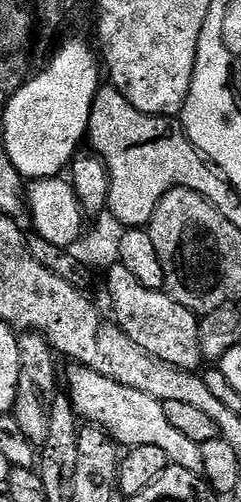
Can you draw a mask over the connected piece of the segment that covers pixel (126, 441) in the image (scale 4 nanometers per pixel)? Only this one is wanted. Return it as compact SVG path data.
M70 366L70 371L63 375L63 383L67 388L73 410L86 424L100 427L114 443L122 448L139 445L156 445L167 453L170 464L198 473L203 469L201 444L191 441L180 429L174 429L171 421L167 421L163 413L163 403L155 397L147 397L147 393L139 393L139 389L127 389L127 385L119 385L119 381L111 381L89 367Z

